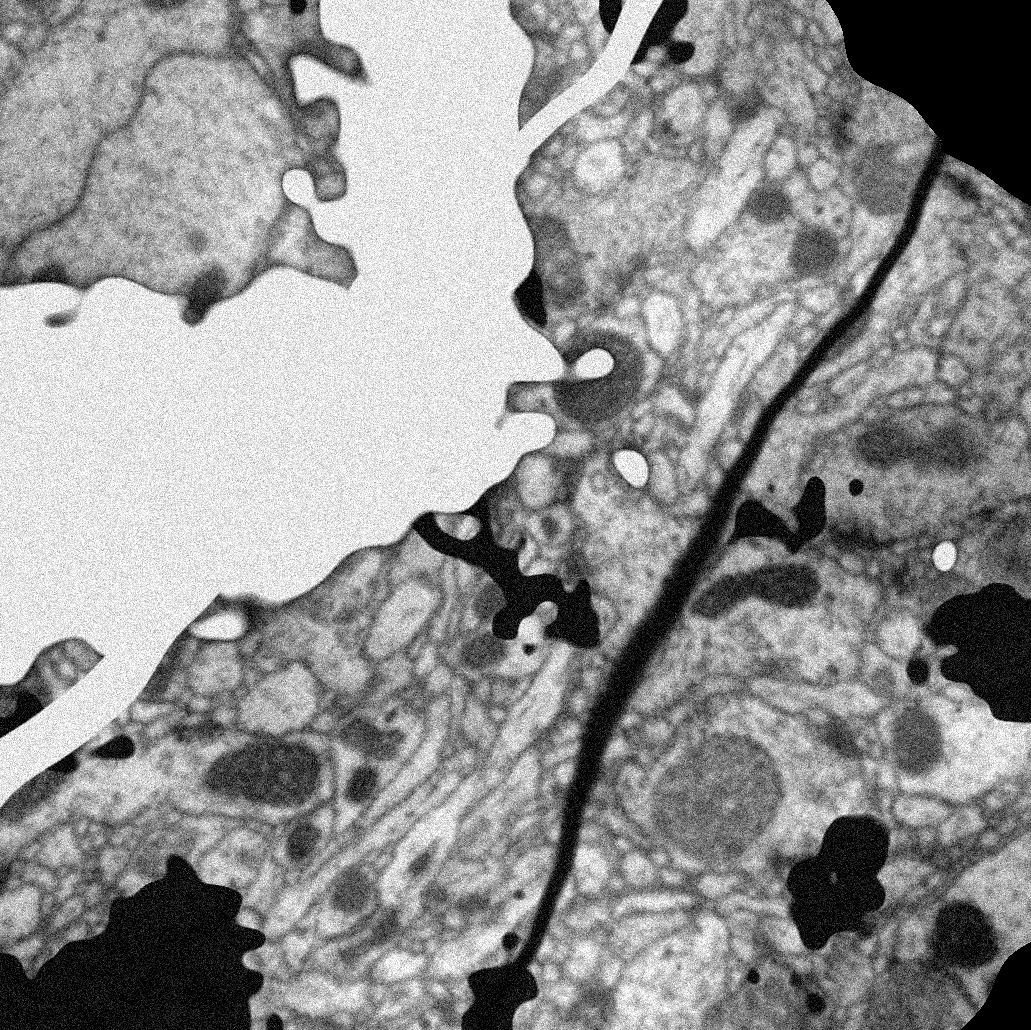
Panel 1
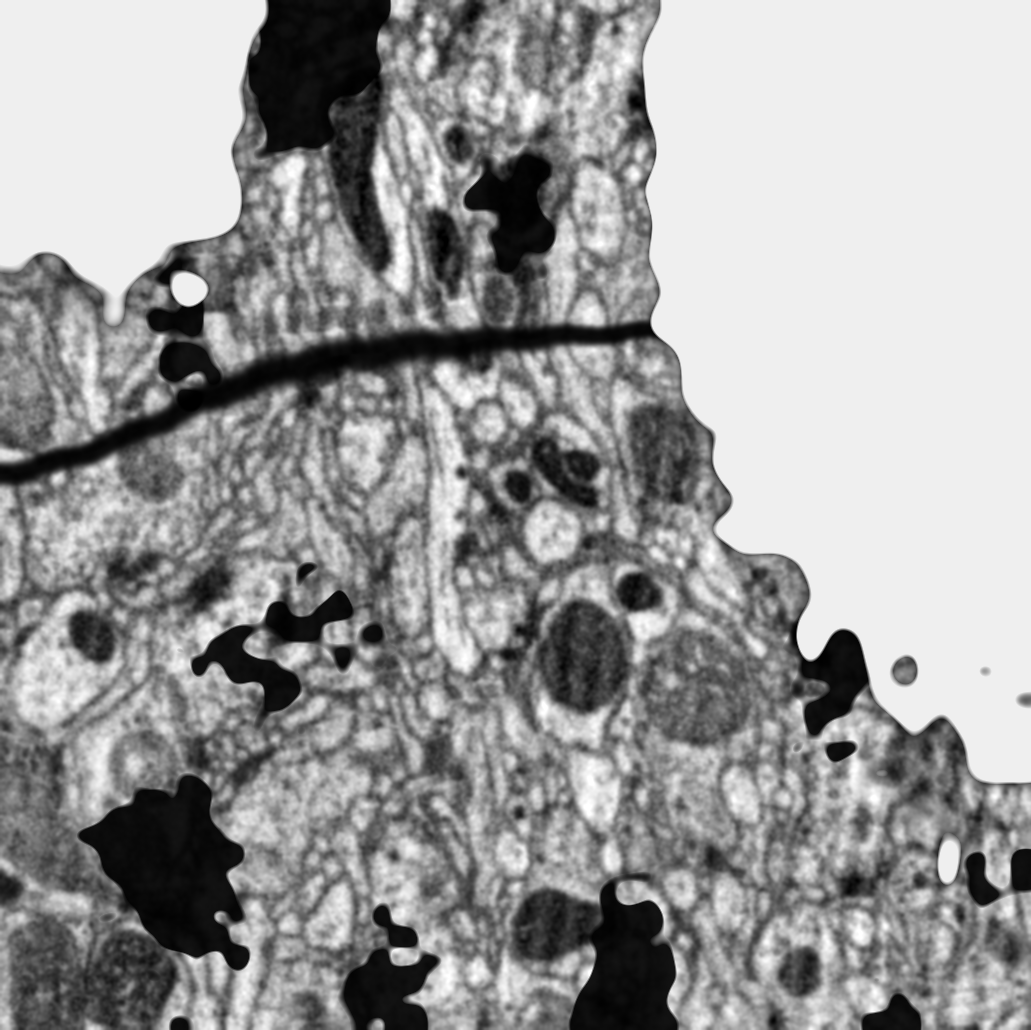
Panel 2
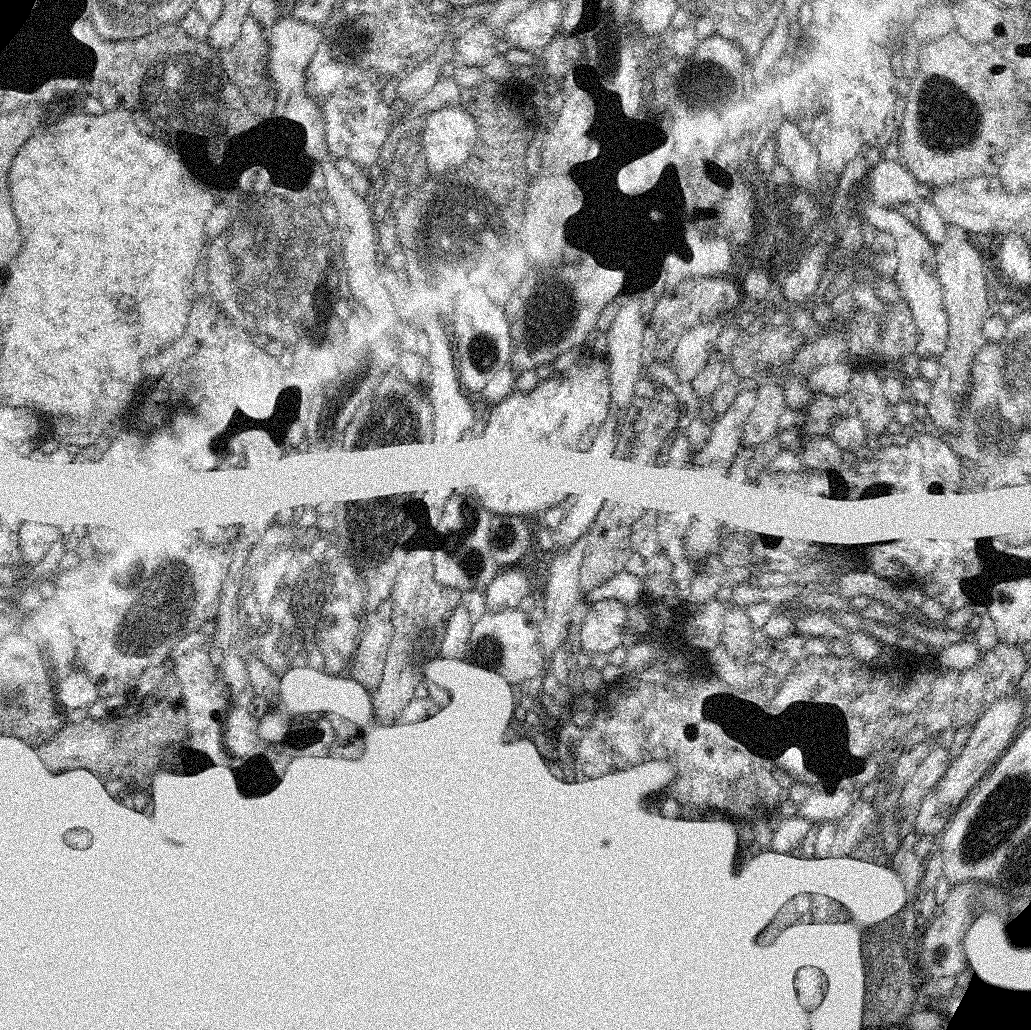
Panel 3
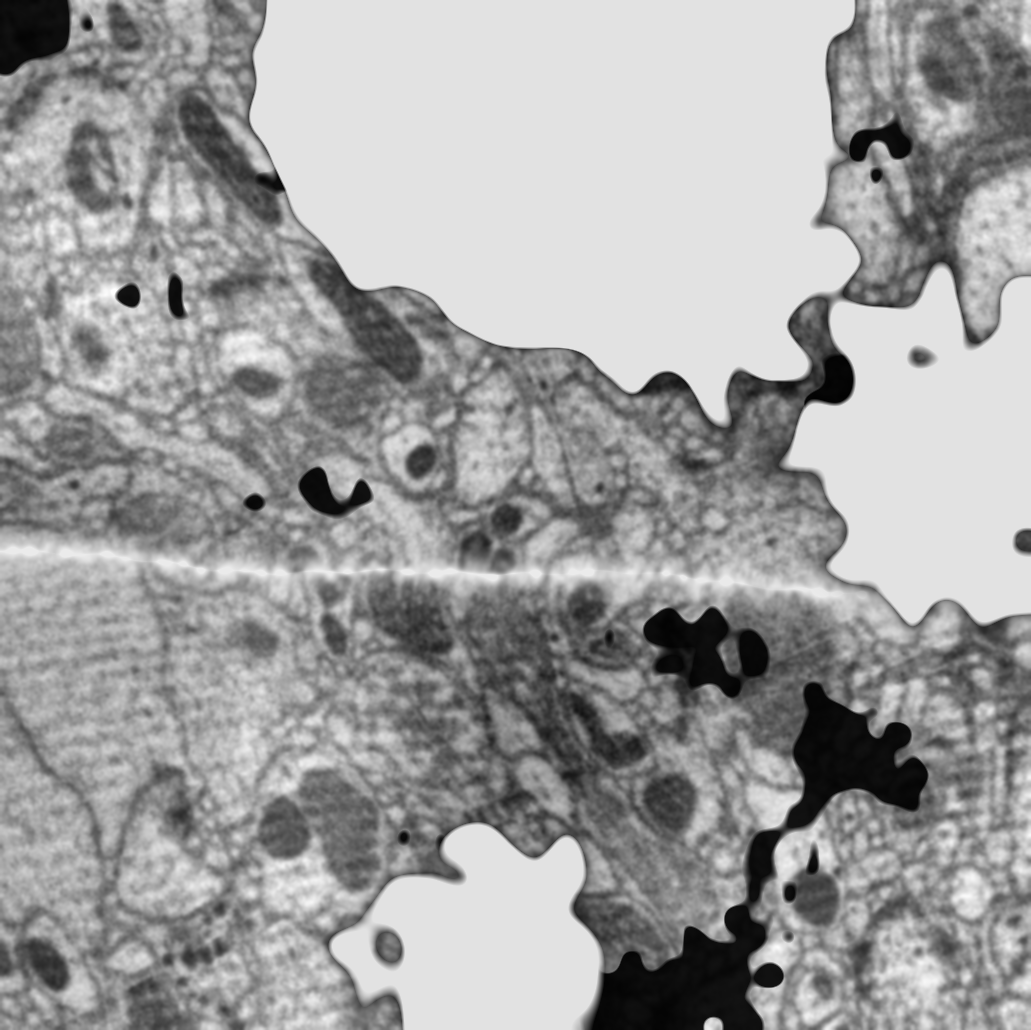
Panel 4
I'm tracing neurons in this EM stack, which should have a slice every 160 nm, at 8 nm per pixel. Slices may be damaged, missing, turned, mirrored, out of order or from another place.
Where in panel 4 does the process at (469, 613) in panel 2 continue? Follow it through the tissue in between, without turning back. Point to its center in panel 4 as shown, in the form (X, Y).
(491, 442)

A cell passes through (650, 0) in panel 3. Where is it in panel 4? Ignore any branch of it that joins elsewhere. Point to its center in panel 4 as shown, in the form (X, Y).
(222, 86)

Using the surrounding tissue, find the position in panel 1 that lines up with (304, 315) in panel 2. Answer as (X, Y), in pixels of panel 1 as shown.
(525, 859)

